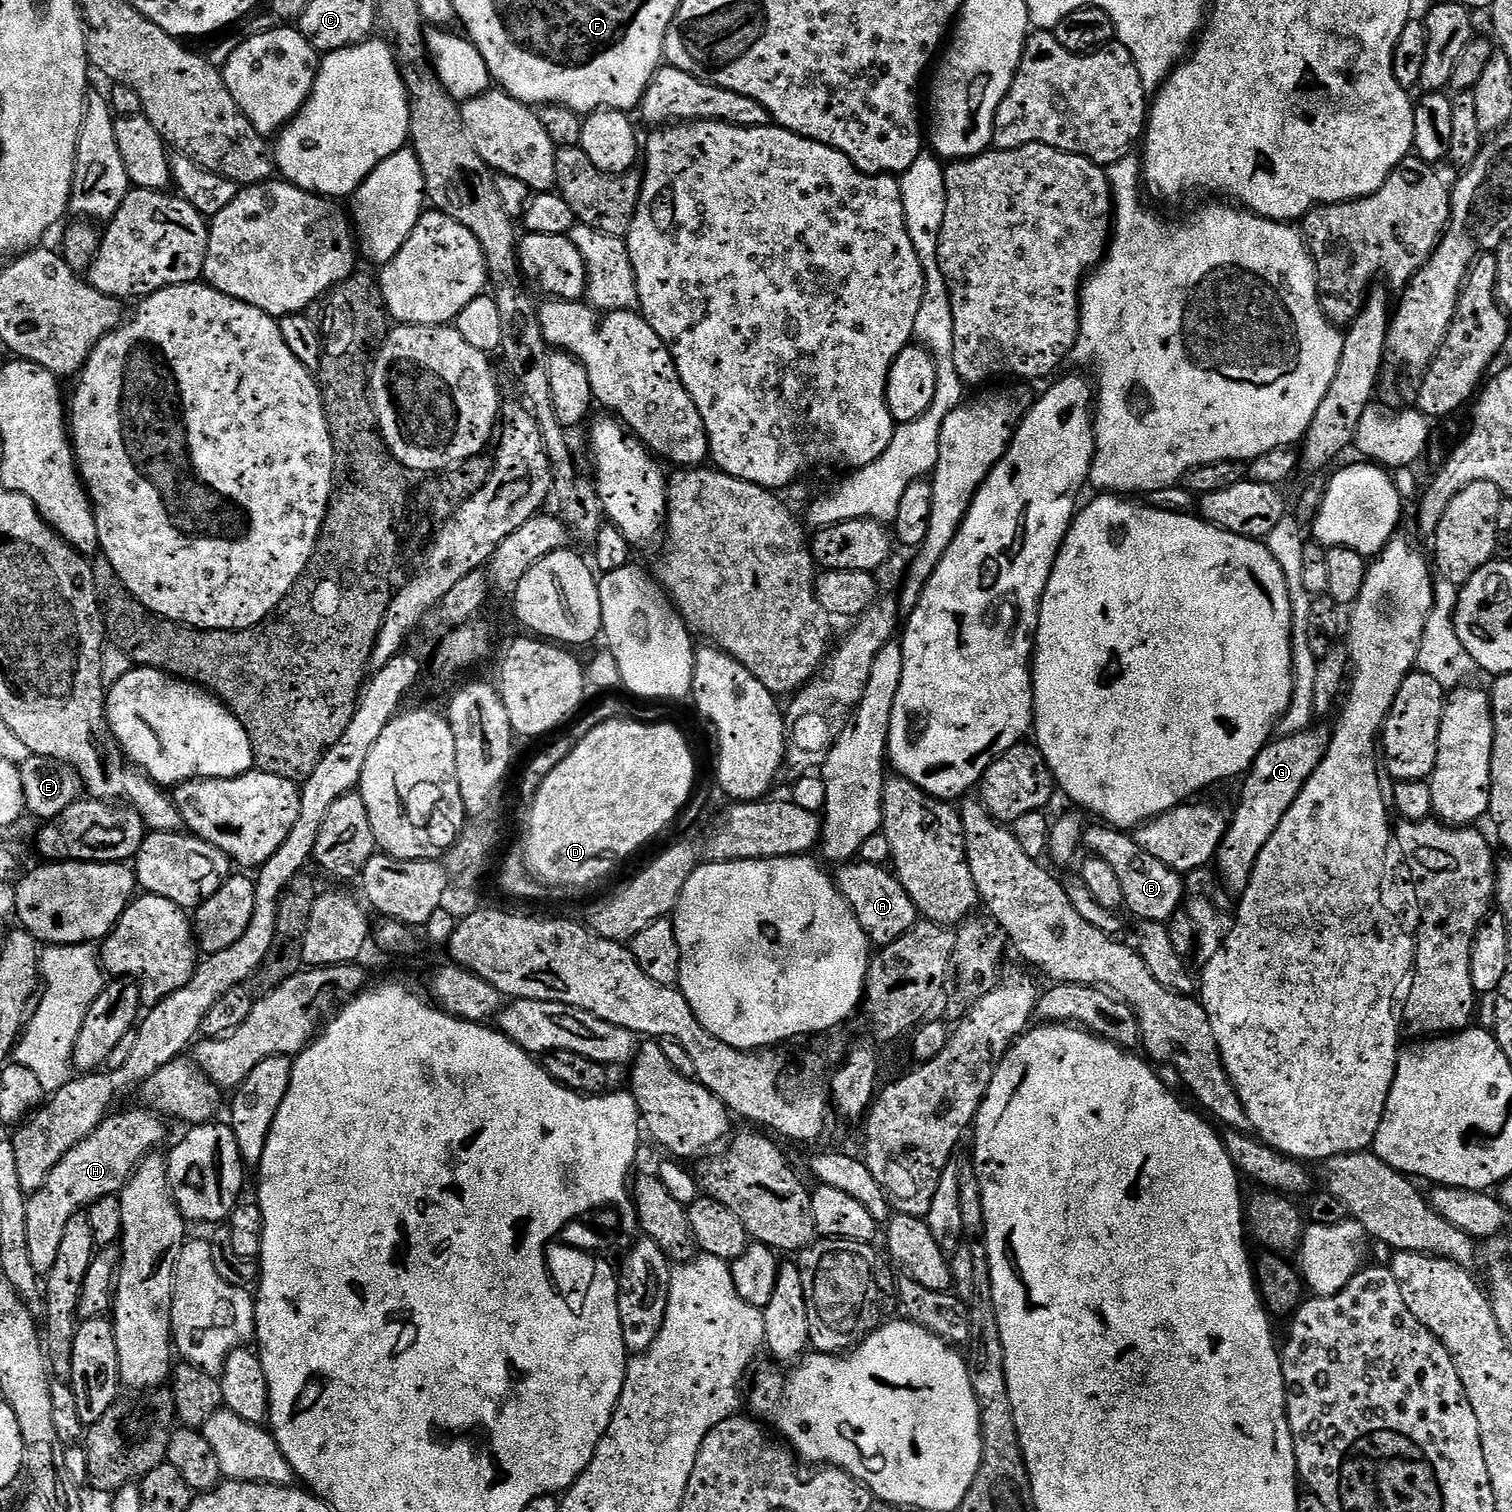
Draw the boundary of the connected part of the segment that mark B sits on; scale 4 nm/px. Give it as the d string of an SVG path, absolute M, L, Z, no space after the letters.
M1096 822L1096 825L1089 827L1084 833L1082 841L1085 849L1093 856L1102 858L1110 870L1114 870L1118 883L1122 885L1122 898L1124 908L1132 911L1136 915L1137 921L1153 920L1159 924L1165 923L1174 915L1181 911L1184 903L1184 881L1181 873L1170 870L1163 862L1158 862L1127 831L1103 823Z

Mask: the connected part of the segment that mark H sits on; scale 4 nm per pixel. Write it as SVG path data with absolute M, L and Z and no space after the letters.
M139 1107L108 1115L94 1134L78 1142L78 1146L70 1149L66 1158L50 1170L44 1185L28 1196L26 1239L30 1246L30 1263L36 1272L46 1274L54 1266L66 1222L98 1198L117 1195L127 1186L128 1179L136 1173L144 1157L159 1149L156 1147L164 1140L165 1121L147 1107Z

